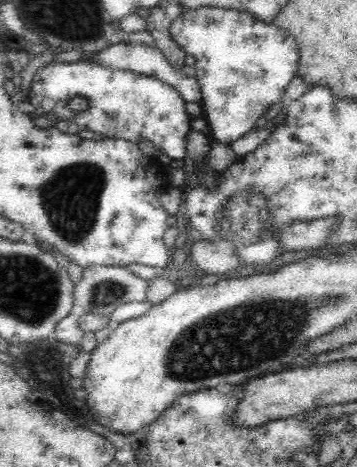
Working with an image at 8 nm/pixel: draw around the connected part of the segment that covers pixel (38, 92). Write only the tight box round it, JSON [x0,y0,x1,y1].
[28,60,191,160]

